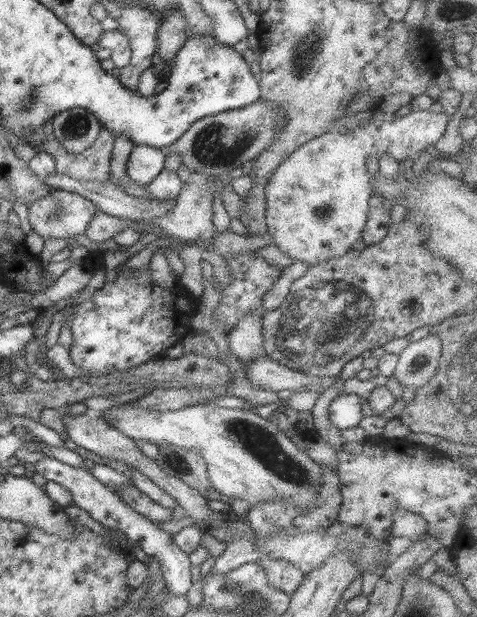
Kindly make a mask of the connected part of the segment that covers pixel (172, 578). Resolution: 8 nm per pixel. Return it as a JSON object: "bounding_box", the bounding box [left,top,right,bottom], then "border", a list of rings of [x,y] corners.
{"bounding_box":[34,456,191,596],"border":[[[43,456],[34,464],[34,472],[40,474],[45,480],[60,484],[68,490],[74,500],[74,505],[87,512],[92,520],[97,521],[103,527],[114,529],[127,541],[143,550],[147,556],[155,557],[161,569],[162,578],[169,588],[169,593],[175,596],[183,596],[191,586],[189,575],[189,559],[187,555],[173,542],[172,537],[143,516],[135,513],[113,490],[93,478],[91,473],[79,468],[74,468],[49,456]]]}

